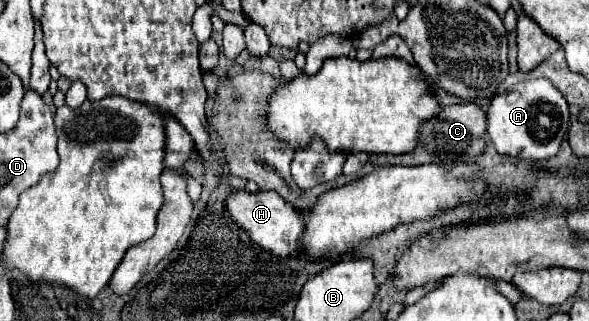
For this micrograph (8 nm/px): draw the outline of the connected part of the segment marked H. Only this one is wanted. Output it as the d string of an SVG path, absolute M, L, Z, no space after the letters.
M233 190L225 200L225 212L241 230L249 232L251 240L259 244L263 250L275 256L291 256L299 252L299 236L303 234L305 220L277 192L253 194L247 190Z

